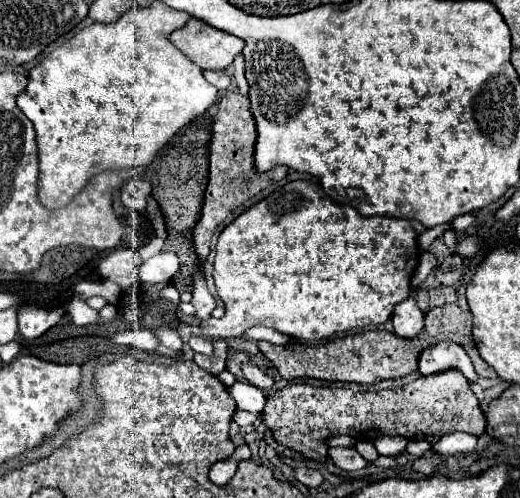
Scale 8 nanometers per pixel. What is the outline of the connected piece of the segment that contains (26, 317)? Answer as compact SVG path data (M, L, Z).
M25 305L17 313L19 313L19 333L25 339L37 339L61 319L63 309L41 309Z

